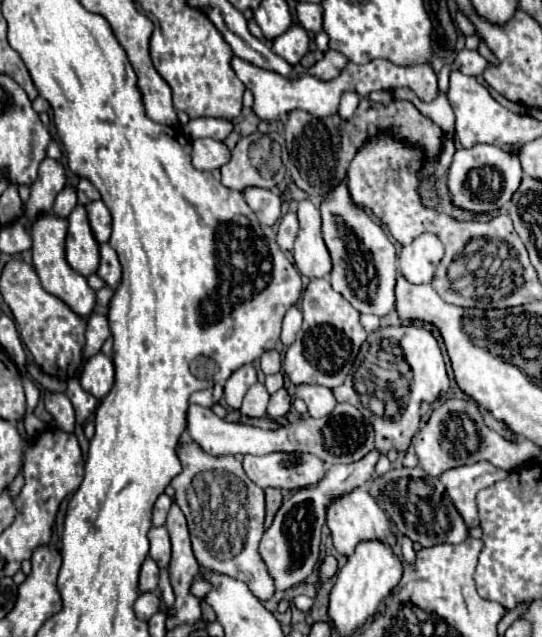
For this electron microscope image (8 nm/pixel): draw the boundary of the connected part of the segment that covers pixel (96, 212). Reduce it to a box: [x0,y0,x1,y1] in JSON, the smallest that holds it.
[86,201,112,243]

